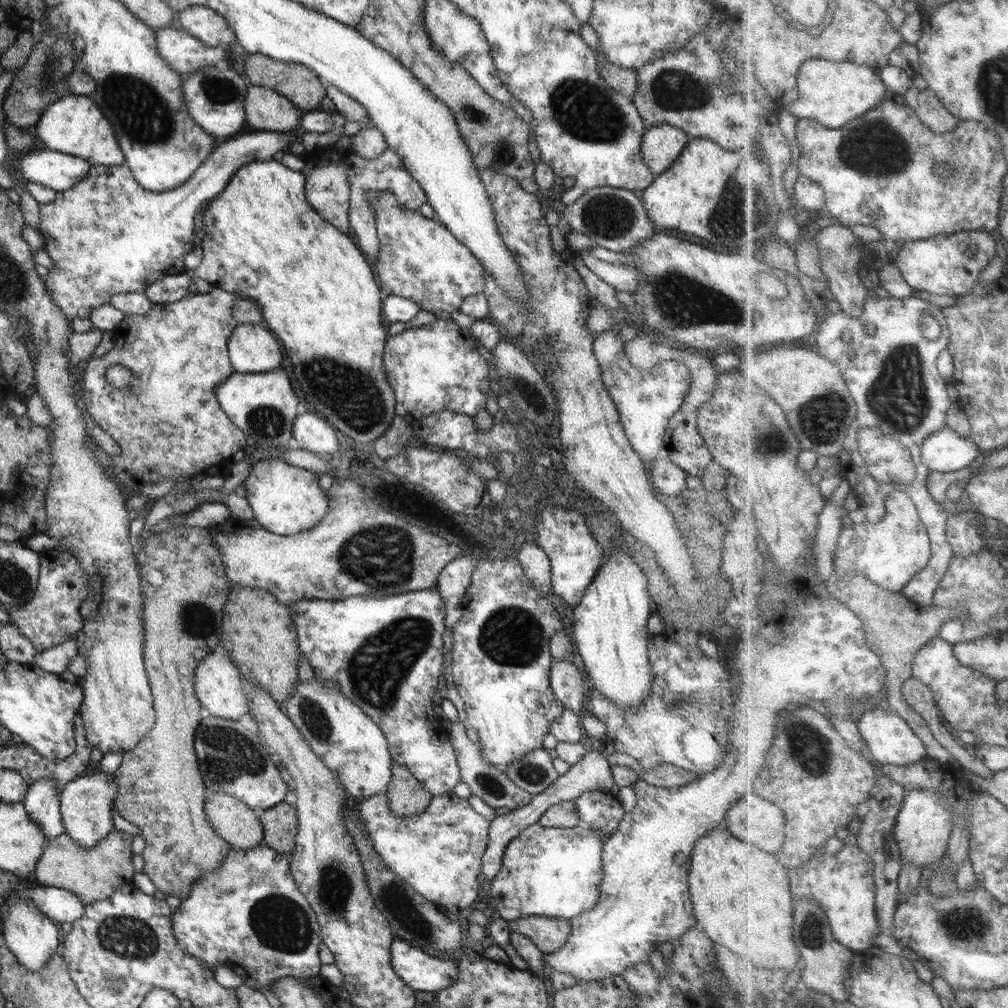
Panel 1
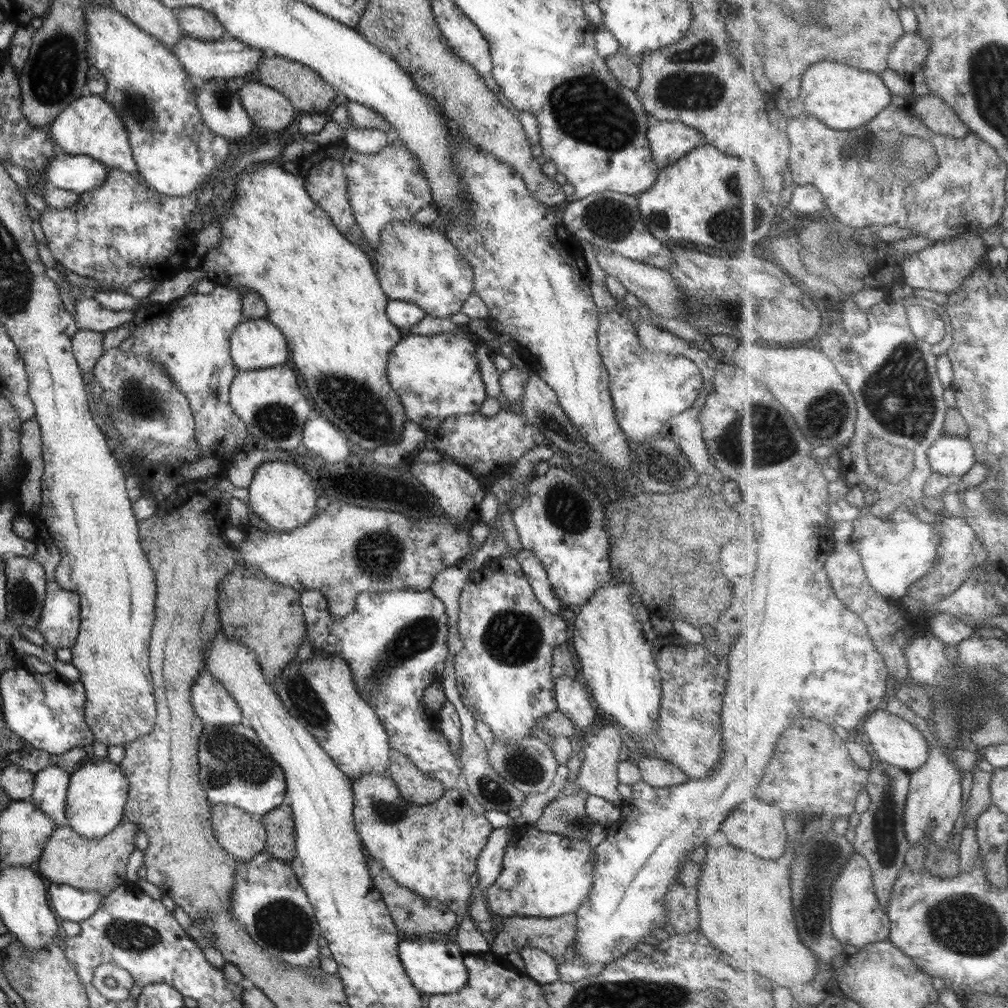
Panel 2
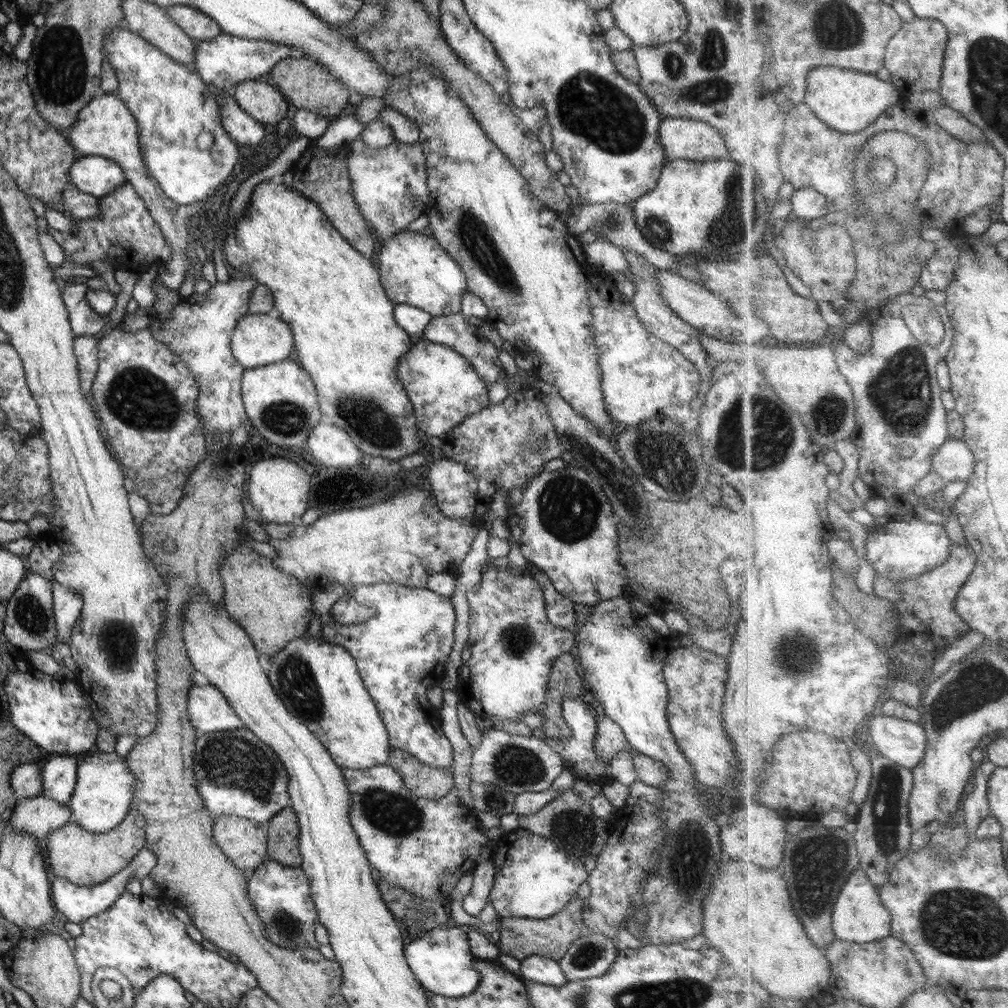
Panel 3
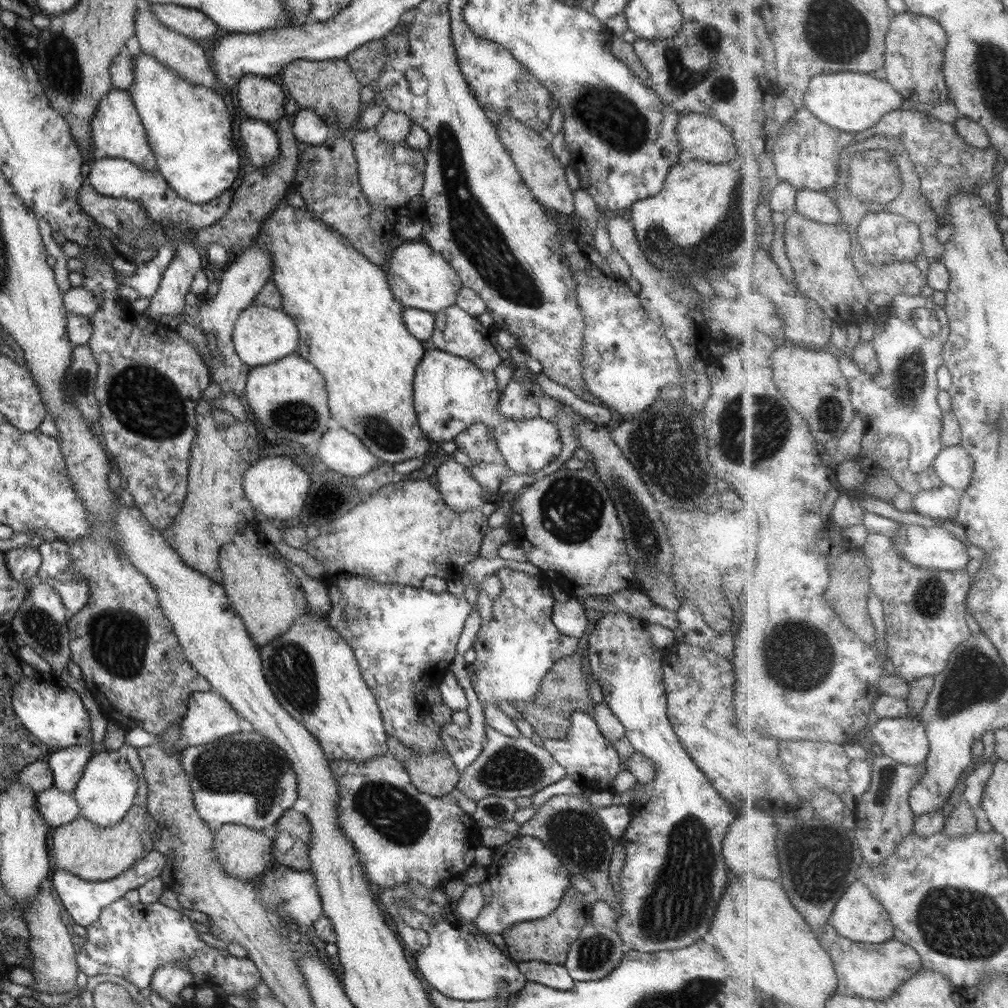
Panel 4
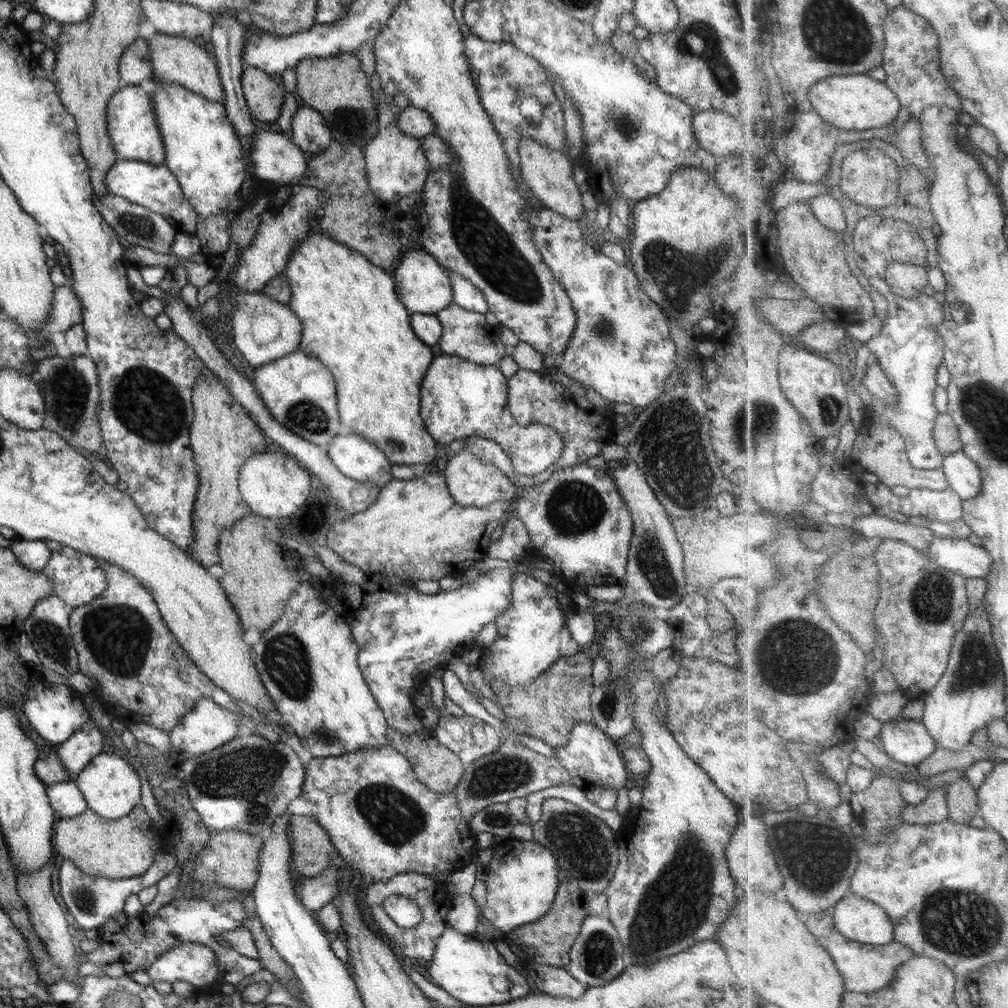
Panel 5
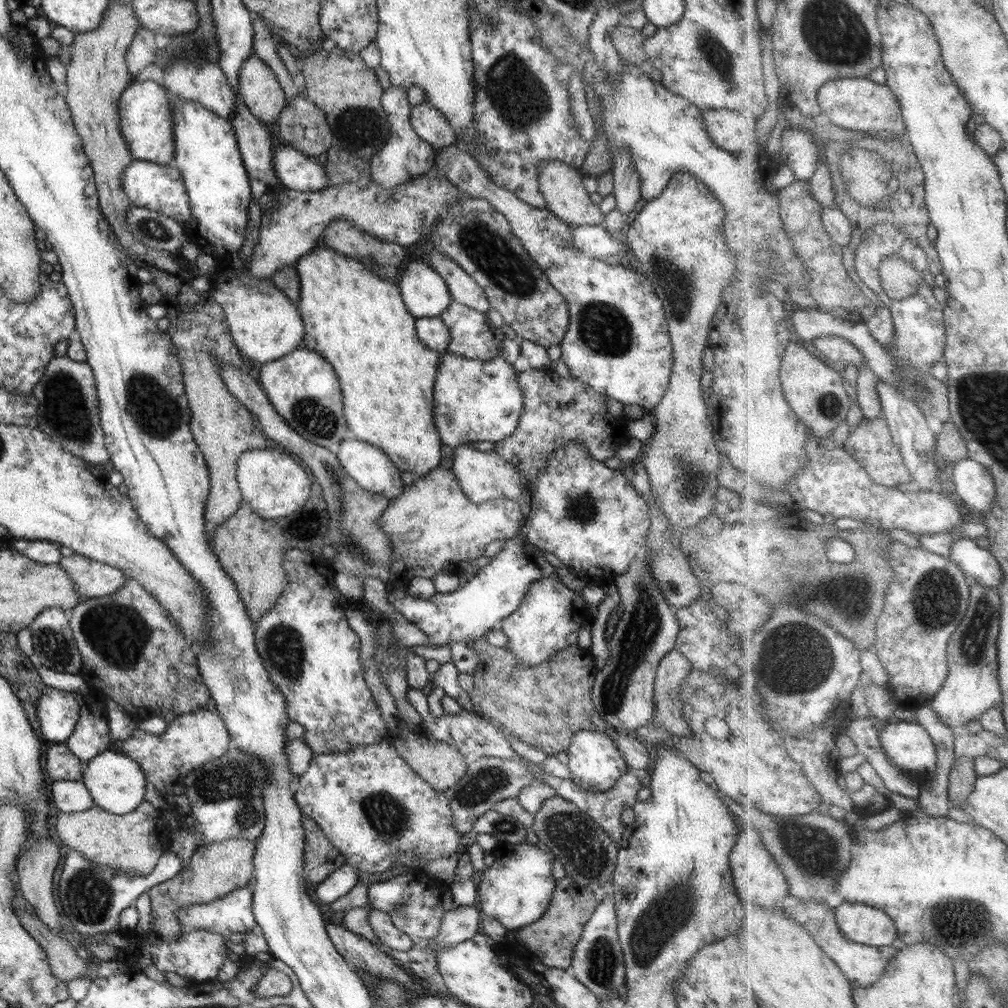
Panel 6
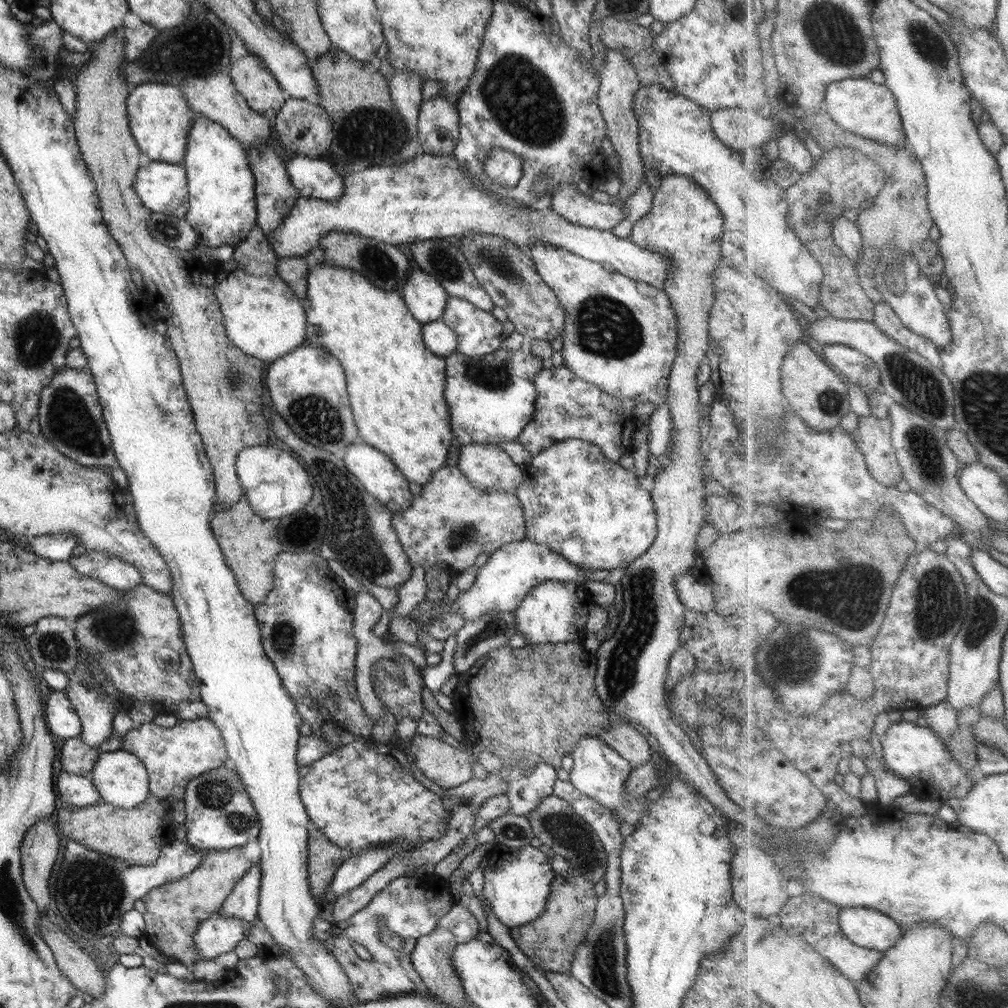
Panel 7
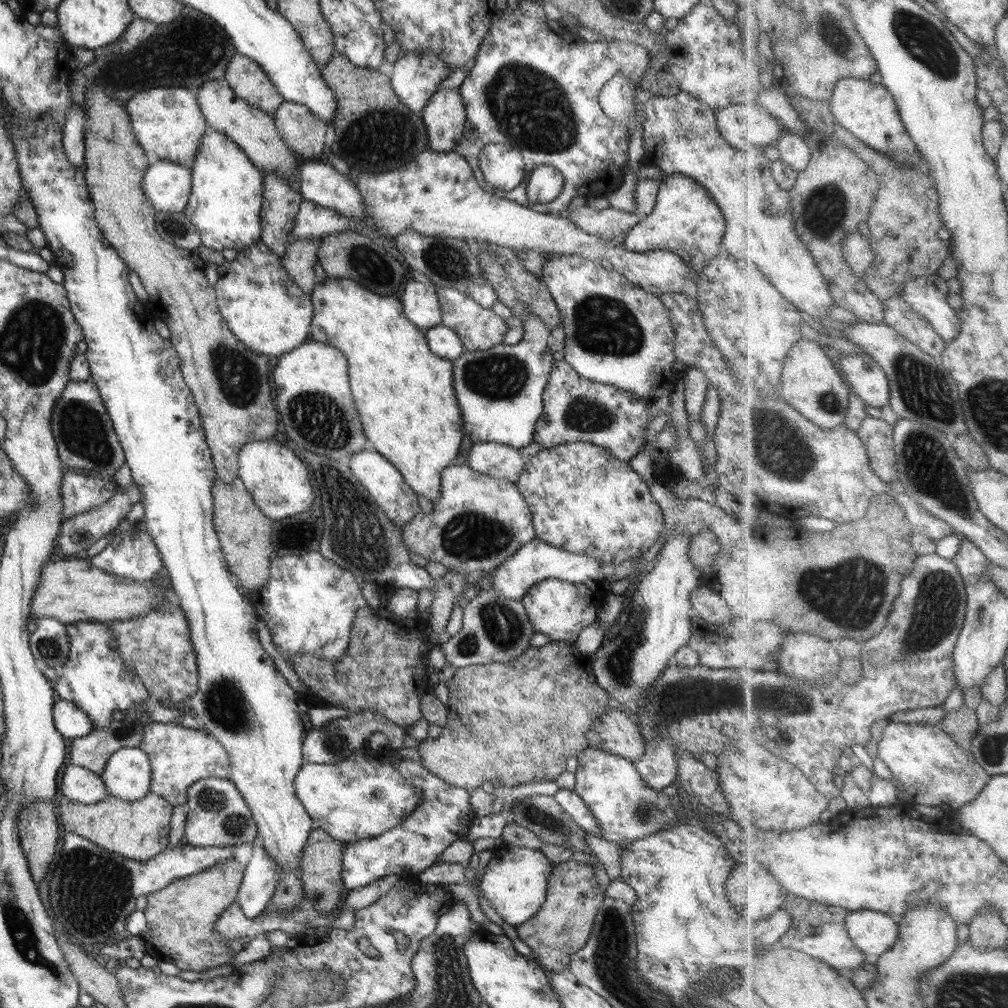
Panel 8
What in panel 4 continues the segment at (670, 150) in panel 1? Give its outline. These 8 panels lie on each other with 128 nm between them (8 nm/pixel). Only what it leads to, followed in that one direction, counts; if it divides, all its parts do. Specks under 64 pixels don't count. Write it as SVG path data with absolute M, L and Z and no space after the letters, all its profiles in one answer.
M684 114L676 123L677 145L681 148L679 162L702 161L712 164L730 163L738 159L731 130L706 114Z

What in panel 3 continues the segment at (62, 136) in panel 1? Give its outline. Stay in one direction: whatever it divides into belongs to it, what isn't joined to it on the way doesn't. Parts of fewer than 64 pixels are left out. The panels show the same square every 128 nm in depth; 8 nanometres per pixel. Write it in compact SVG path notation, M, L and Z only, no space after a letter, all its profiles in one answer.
M102 93L78 111L73 127L68 127L64 133L79 156L104 157L115 162L122 169L126 180L134 186L147 206L148 212L161 228L164 240L172 249L171 257L162 264L162 267L159 267L158 280L170 291L178 292L191 267L191 261L186 258L186 248L188 248L186 220L197 212L191 205L176 204L168 198L157 185L156 179L149 173L140 150L138 125L134 115L115 93Z

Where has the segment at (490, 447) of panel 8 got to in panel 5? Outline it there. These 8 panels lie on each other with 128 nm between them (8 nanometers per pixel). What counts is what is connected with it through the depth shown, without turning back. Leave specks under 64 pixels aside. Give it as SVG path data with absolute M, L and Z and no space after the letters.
M465 450L448 461L444 476L450 496L460 506L486 508L496 501L514 501L519 495L520 489L501 470Z

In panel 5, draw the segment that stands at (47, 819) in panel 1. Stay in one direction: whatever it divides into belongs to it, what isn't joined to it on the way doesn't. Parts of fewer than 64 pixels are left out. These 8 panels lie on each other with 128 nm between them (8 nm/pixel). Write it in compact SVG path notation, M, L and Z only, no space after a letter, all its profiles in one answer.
M90 718L82 730L56 746L58 759L66 769L66 773L70 775L70 781L74 781L97 755L103 753L104 744L106 744L104 735Z

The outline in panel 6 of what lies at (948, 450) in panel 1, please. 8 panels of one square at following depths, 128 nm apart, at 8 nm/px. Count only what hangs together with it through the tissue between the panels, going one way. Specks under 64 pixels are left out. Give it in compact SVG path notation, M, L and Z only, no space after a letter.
M972 457L959 460L955 463L953 480L957 496L968 510L983 515L993 509L998 489L992 471L984 463Z

